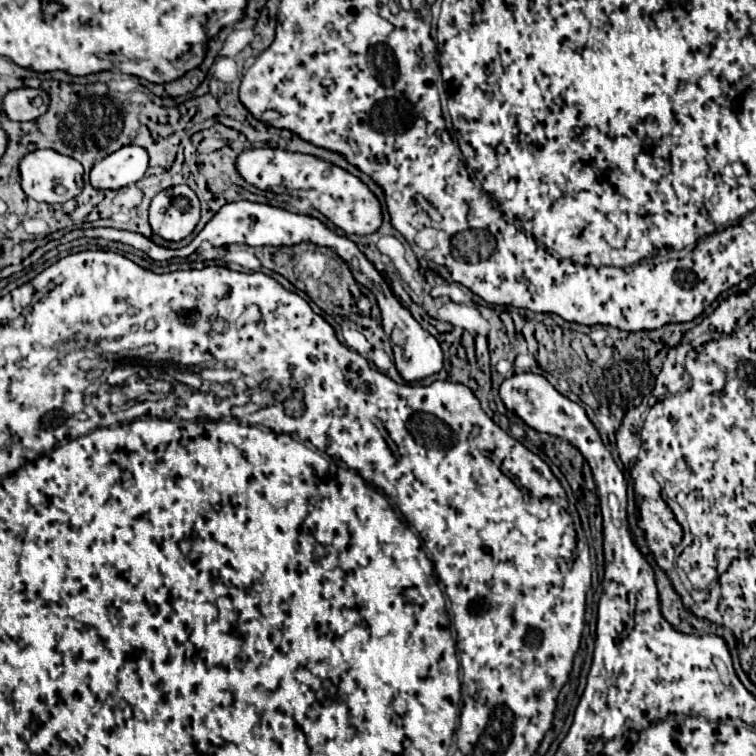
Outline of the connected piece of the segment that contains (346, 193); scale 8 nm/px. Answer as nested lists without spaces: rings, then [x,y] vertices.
[[[252,148],[238,156],[238,172],[242,178],[260,190],[270,190],[276,194],[290,194],[294,198],[308,198],[310,204],[322,212],[332,224],[342,228],[346,234],[372,234],[382,224],[382,206],[378,198],[368,190],[368,186],[350,174],[348,170],[318,160],[310,154],[286,152],[280,148]]]

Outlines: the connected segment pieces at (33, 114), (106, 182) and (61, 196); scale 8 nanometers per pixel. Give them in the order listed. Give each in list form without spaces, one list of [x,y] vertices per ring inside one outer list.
[[[18,88],[6,94],[4,98],[4,110],[10,120],[26,122],[26,120],[36,120],[48,110],[50,96],[40,90],[40,88]]]
[[[122,146],[114,154],[96,162],[90,172],[90,182],[100,190],[118,190],[138,182],[148,168],[148,152],[142,146]]]
[[[36,150],[22,158],[20,162],[20,178],[24,192],[38,200],[38,202],[68,202],[74,196],[78,196],[84,188],[84,168],[78,160],[70,156],[62,156],[54,150]]]

